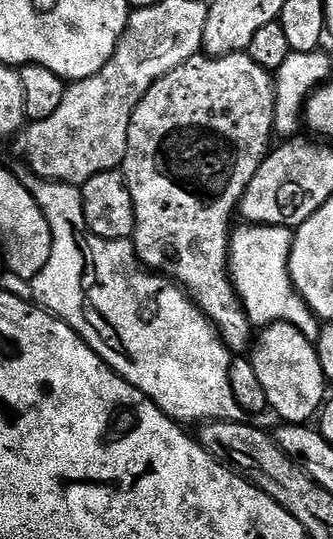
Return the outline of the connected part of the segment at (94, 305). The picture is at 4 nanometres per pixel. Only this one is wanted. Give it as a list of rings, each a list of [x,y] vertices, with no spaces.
[[[29,168],[23,169],[20,174],[21,180],[28,188],[28,192],[36,200],[40,212],[44,212],[44,220],[48,220],[48,228],[52,232],[52,252],[48,256],[48,264],[40,268],[40,272],[32,279],[34,287],[33,301],[42,309],[56,318],[61,318],[82,337],[85,342],[97,352],[98,355],[112,367],[119,376],[128,384],[132,384],[140,392],[144,392],[146,398],[156,403],[162,411],[173,418],[179,424],[194,422],[201,424],[211,420],[216,422],[244,422],[247,421],[248,415],[242,411],[240,404],[236,404],[236,396],[232,396],[232,388],[228,384],[228,372],[230,371],[231,351],[226,349],[225,342],[222,341],[219,333],[215,330],[213,324],[202,315],[202,309],[194,305],[193,298],[178,285],[177,282],[157,273],[146,269],[138,260],[138,253],[134,251],[133,241],[121,238],[120,240],[104,240],[96,236],[86,226],[84,220],[84,208],[82,207],[82,191],[77,185],[68,182],[52,182],[48,178],[39,178],[33,174]]]

